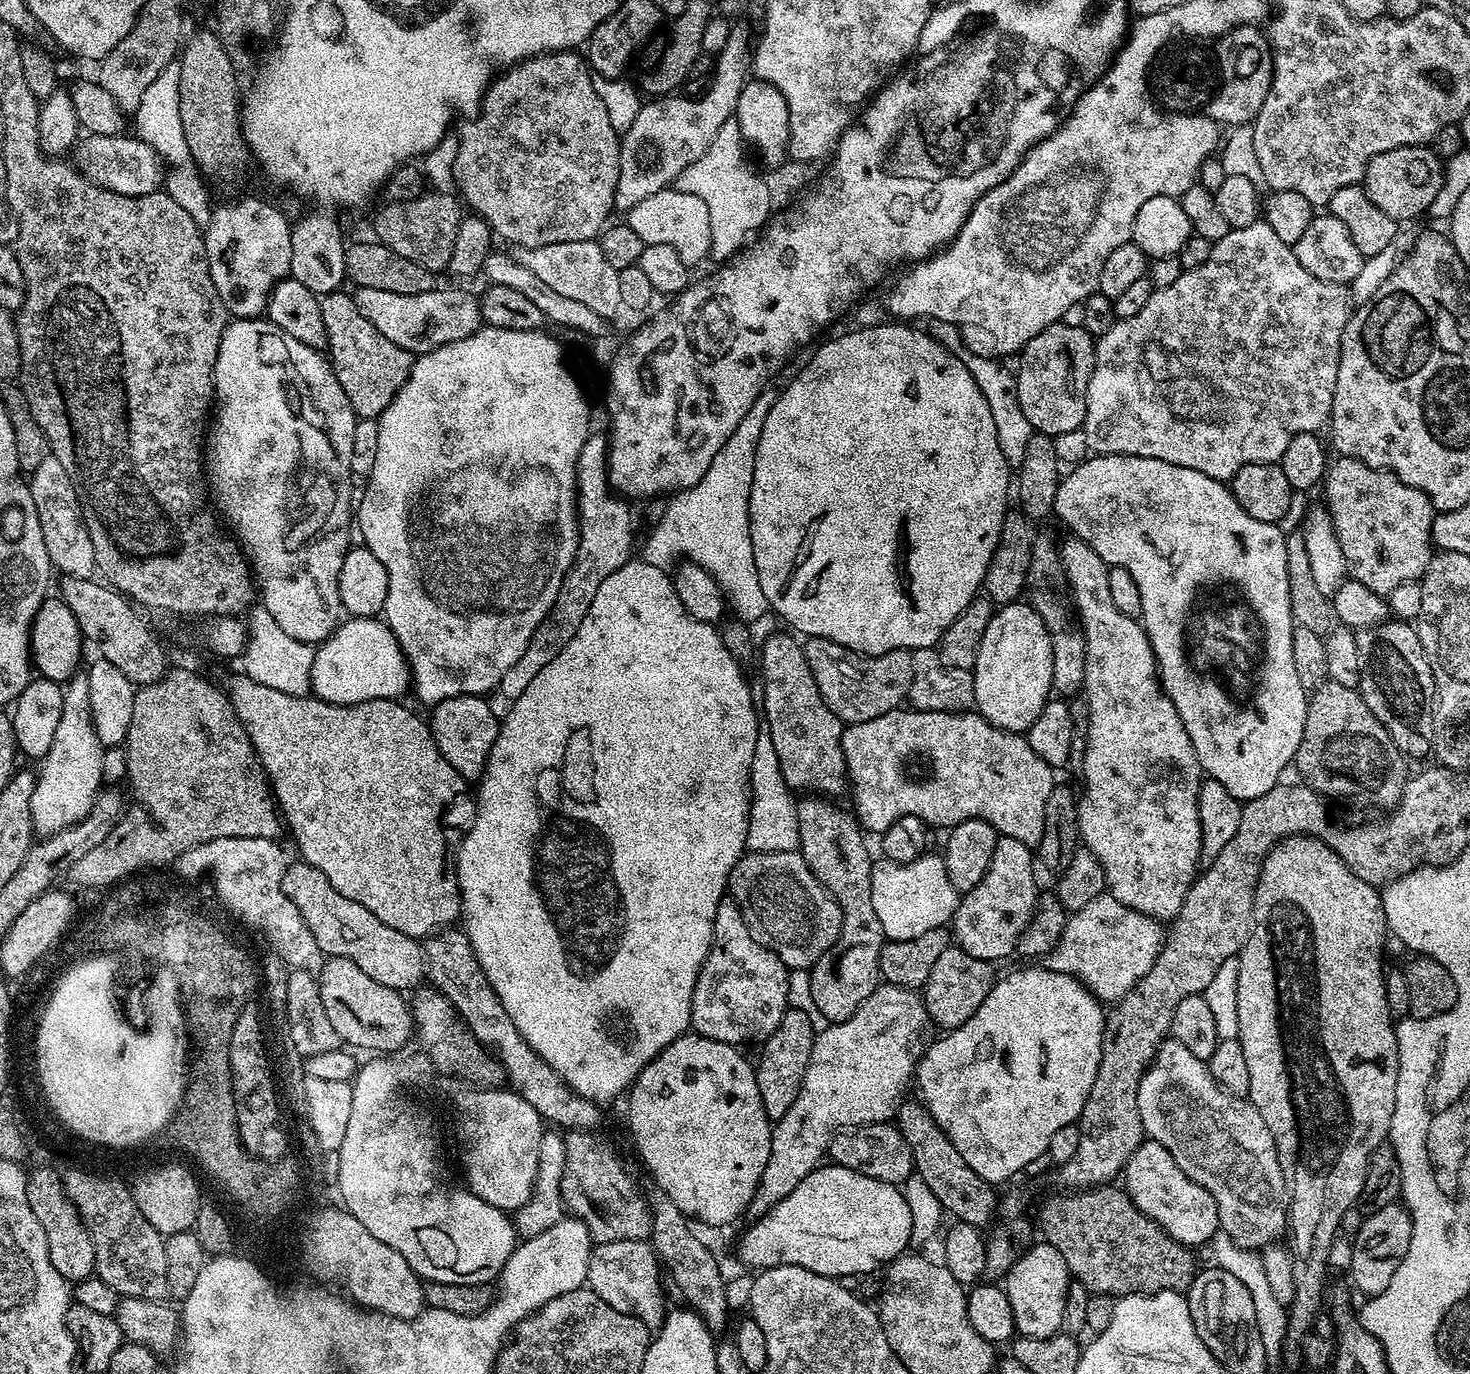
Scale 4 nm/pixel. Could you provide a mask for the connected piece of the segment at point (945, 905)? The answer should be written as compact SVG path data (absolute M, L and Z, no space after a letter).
M925 854L914 862L905 864L880 858L872 866L870 902L874 902L874 914L878 914L878 922L882 922L882 930L888 940L909 940L926 934L926 930L945 927L956 912L958 893L954 890L954 886L950 886L943 855Z

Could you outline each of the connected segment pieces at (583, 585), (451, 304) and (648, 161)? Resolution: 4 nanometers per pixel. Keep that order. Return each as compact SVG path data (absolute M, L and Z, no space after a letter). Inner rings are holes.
M593 431L582 446L576 466L576 515L580 529L580 541L576 547L576 560L571 570L564 575L558 598L554 606L546 614L546 618L534 630L530 642L526 646L526 654L502 674L498 692L505 696L508 702L518 699L522 690L530 686L530 681L542 670L558 658L562 646L574 638L578 626L582 626L582 618L586 618L586 610L602 582L614 574L614 570L622 567L627 560L633 559L632 552L632 512L625 501L612 491L608 482L608 442L609 437Z
M371 286L356 288L351 293L354 306L358 306L358 314L378 330L378 334L386 334L394 346L402 346L402 350L413 354L423 354L433 352L438 346L446 346L450 342L465 340L470 334L474 334L476 329L481 327L480 309L477 307L478 300L474 295L463 292L460 288L440 288L433 287L431 292L426 294L390 294L390 290L374 290Z
M738 22L733 25L730 39L715 57L716 75L704 95L689 98L683 94L673 94L641 103L638 116L620 136L617 209L627 210L638 206L642 198L650 198L650 194L658 194L658 190L675 185L682 170L706 154L718 130L722 130L722 122L735 117L739 95L750 80L754 55L753 37L749 37L750 32L743 24Z

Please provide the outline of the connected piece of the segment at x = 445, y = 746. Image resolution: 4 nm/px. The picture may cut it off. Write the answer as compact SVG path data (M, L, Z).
M455 696L438 702L431 709L430 727L432 737L446 762L458 770L465 781L476 782L484 775L490 750L500 733L501 721L498 712L487 704L484 696Z

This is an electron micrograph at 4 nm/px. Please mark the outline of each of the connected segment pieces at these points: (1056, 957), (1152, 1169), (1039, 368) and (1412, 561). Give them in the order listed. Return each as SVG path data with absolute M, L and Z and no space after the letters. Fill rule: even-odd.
M1101 894L1090 898L1078 912L1065 919L1056 945L1042 957L1043 967L1074 976L1097 1000L1120 1000L1154 966L1164 944L1165 929L1153 916L1130 910L1118 898Z
M1145 1138L1124 1165L1123 1180L1123 1191L1128 1193L1134 1206L1138 1206L1138 1210L1142 1210L1146 1218L1158 1222L1158 1226L1166 1230L1170 1239L1189 1246L1207 1245L1220 1231L1218 1206L1214 1198L1210 1198L1208 1190L1198 1186L1198 1182L1194 1182L1184 1173L1182 1166L1174 1162L1166 1146Z
M1057 322L1030 338L1018 359L1020 368L1015 369L1018 402L1033 432L1041 432L1053 438L1068 436L1071 432L1079 433L1086 418L1086 394L1096 361L1094 337L1084 327L1066 326Z
M1337 455L1335 459L1324 474L1323 499L1334 522L1334 534L1338 534L1338 546L1346 554L1349 577L1383 597L1402 582L1419 581L1434 555L1434 509L1428 495L1406 486L1383 468L1368 468L1366 462L1349 456Z

